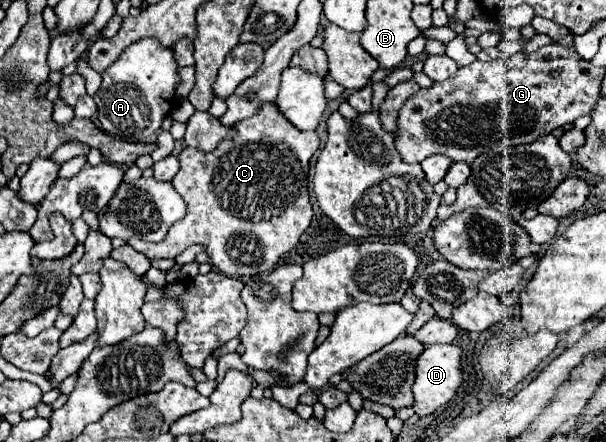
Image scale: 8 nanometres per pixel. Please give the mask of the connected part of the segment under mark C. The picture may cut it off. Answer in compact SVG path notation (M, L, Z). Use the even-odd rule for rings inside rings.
M274 103L264 105L256 117L244 119L238 123L238 135L232 141L222 141L212 153L196 153L196 149L182 149L178 155L180 171L174 175L172 185L186 201L188 213L184 219L176 221L164 241L160 243L144 243L136 237L130 237L126 243L132 245L136 251L144 253L150 259L162 257L178 257L190 245L204 245L206 253L210 255L212 265L216 265L228 277L232 275L258 275L270 271L276 261L288 253L306 231L312 221L312 203L308 199L308 161L318 149L318 135L304 133L292 129L280 113L276 113Z

